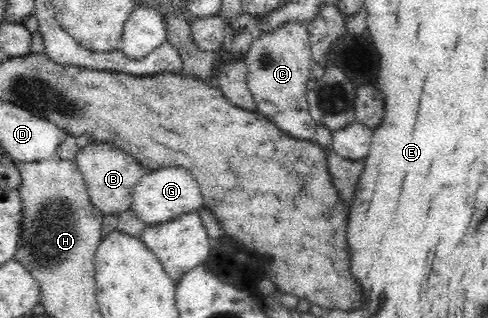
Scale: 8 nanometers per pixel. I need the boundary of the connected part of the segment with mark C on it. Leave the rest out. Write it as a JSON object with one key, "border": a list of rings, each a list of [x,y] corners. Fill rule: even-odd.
{"border":[[[288,20],[253,39],[248,51],[242,56],[257,111],[268,117],[285,134],[306,140],[314,140],[317,126],[307,105],[306,83],[312,77],[310,67],[313,63],[310,41],[310,30],[306,24]]]}

